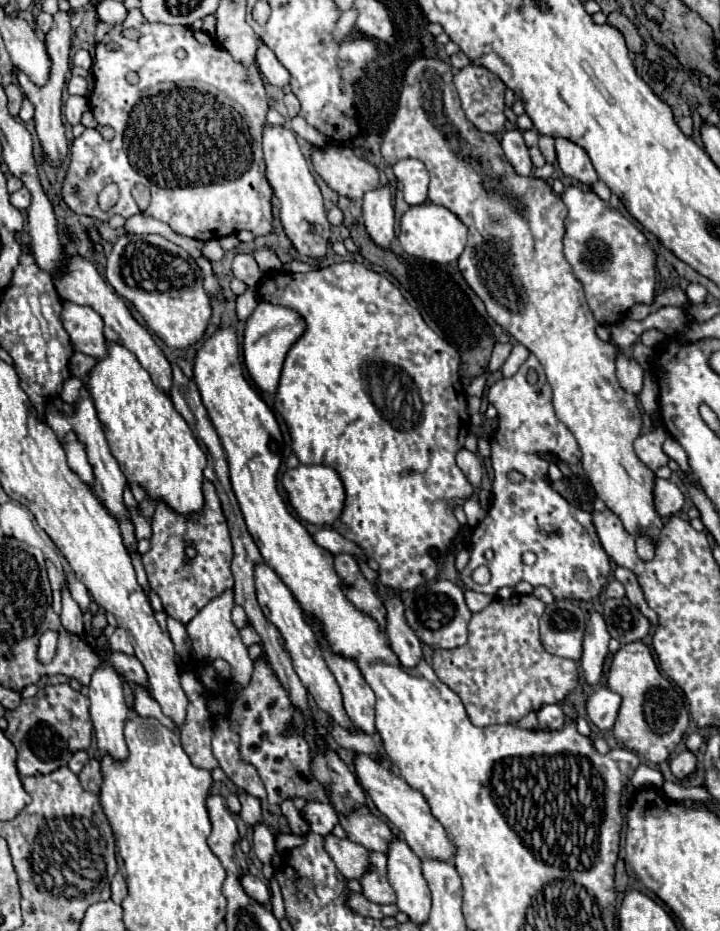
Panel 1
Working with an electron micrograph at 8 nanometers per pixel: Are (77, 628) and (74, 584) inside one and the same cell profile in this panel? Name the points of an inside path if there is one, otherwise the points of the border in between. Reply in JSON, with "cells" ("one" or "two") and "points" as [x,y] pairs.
{"cells":"two","points":[[67,584],[71,597],[73,597],[80,606],[80,609],[82,609],[82,612],[84,612]]}

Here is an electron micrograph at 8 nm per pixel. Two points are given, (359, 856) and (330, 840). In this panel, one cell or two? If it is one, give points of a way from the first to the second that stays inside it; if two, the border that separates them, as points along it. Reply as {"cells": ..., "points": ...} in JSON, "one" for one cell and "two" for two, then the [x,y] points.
{"cells":"one","points":[[341,859]]}

